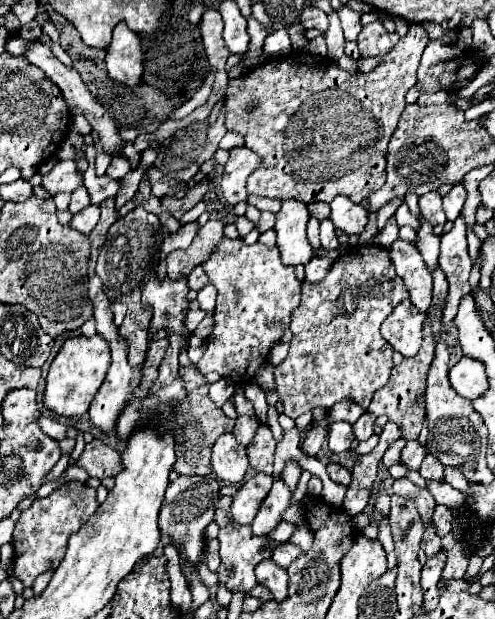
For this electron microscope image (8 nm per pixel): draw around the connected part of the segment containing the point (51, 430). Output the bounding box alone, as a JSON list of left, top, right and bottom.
[37,414,65,440]

